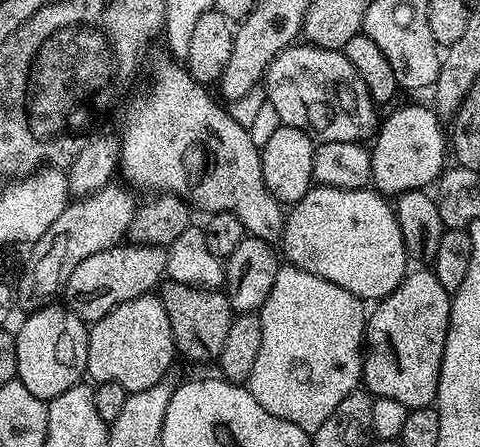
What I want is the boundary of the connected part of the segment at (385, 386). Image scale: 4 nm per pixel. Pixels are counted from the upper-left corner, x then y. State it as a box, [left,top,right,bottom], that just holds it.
[363,268,451,409]

